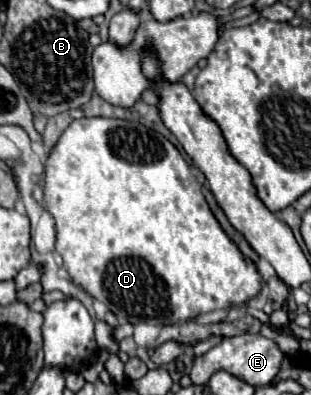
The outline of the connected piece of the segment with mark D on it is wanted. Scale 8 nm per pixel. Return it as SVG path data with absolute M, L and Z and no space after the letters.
M75 119L63 131L45 163L43 203L57 221L55 251L61 255L73 283L105 303L119 323L187 323L217 309L247 305L265 287L257 265L219 227L201 193L201 185L177 147L161 133L135 121Z

